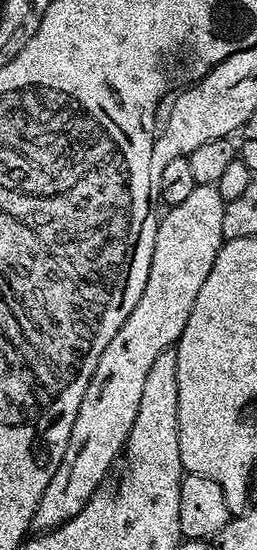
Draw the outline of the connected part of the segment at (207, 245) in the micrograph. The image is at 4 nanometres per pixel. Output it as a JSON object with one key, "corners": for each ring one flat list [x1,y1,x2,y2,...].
{"corners":[[197,184,184,201,171,205,168,213,159,217,154,238,154,254,150,274,146,278,146,290,142,290,142,298,130,310,126,322,110,338,110,346,102,350,102,358,98,358,98,366,86,386,86,394,82,394,82,406,78,406,78,414,74,418,74,426,70,430,70,442,66,442,66,454,62,454,62,462,58,462,58,470,54,470,54,478,50,478,50,486,42,494,38,502,38,510,34,510,32,528,43,534,70,522,78,510,90,502,90,498,105,483,104,475,117,463,118,457,128,443,128,435,134,426,134,418,138,418,138,401,142,399,142,389,146,383,146,374,150,366,162,354,162,350,173,347,179,340,182,330,186,330,186,321,190,318,190,310,194,310,194,298,198,298,198,290,202,290,202,282,210,275,210,266,214,266,214,258,218,258,218,250,224,244,222,234,222,210,226,201,218,194,214,184]]}

